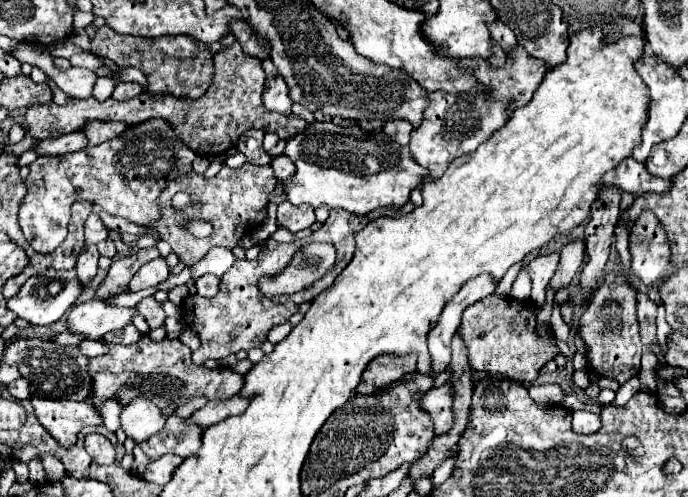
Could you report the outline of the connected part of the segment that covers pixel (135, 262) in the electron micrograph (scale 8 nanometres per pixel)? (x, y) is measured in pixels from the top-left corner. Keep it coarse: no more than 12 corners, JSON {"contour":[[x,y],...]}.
{"contour":[[145,248],[119,258],[95,290],[95,300],[127,292],[129,280],[159,256]]}

